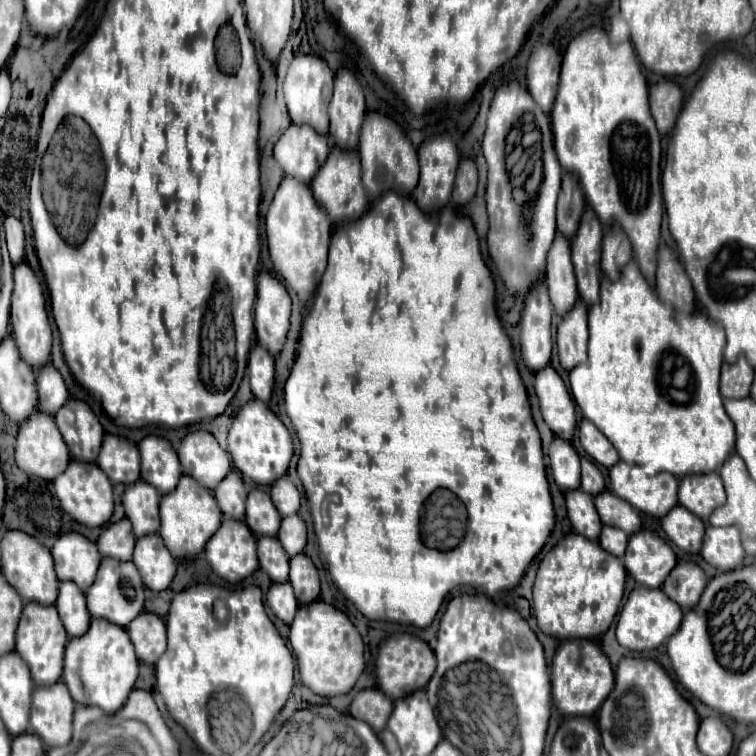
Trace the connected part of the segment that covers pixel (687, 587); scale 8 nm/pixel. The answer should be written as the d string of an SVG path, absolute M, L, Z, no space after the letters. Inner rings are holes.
M678 562L676 568L670 572L668 580L664 582L662 590L682 608L682 612L690 612L696 608L706 584L708 578L698 564Z

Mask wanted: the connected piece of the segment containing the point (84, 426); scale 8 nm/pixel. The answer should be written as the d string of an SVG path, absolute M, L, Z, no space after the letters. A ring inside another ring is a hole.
M68 400L54 420L70 456L78 462L96 462L104 430L90 406L82 400Z

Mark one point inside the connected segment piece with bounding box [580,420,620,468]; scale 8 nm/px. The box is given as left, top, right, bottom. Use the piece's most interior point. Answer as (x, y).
(593, 441)

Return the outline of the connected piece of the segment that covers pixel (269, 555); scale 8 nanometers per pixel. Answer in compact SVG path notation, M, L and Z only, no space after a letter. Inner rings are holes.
M258 538L258 562L260 570L264 570L272 582L288 582L290 558L284 556L284 548L280 548L276 538Z

